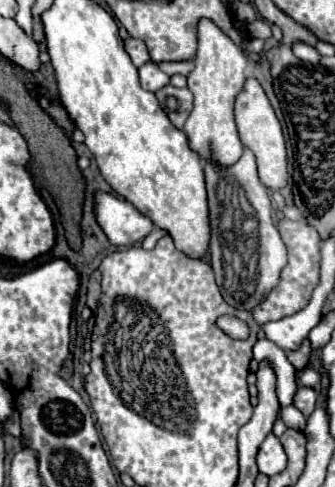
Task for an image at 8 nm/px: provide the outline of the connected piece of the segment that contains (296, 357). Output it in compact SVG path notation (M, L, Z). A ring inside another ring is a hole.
M306 339L298 351L290 351L290 353L286 353L286 355L288 355L288 361L296 367L296 371L302 371L304 367L308 367L310 351L312 351L312 347L310 347L310 341Z

